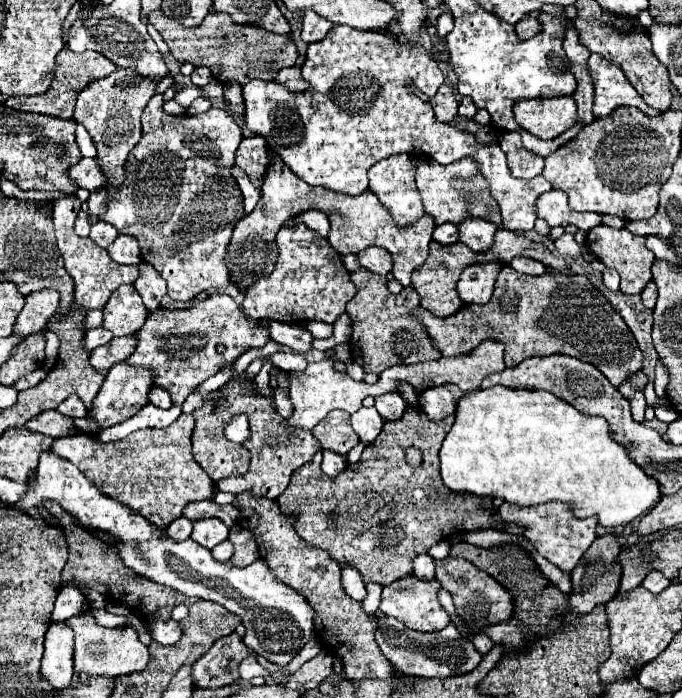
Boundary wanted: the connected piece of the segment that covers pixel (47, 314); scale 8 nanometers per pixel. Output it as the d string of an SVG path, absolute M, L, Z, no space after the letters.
M42 289L26 295L26 303L16 317L12 333L24 339L32 333L42 331L50 321L50 317L56 313L58 303L60 303L60 295L58 291L52 291L52 289Z

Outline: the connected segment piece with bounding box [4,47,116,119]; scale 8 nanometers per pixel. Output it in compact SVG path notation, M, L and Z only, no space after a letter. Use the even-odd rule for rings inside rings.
M64 47L60 51L60 55L56 57L56 71L54 71L54 81L52 87L44 93L44 95L34 95L34 97L12 97L8 99L4 105L16 111L28 111L28 113L44 113L44 115L52 115L52 117L62 117L62 119L70 119L74 113L74 105L76 105L76 97L78 93L86 87L88 81L100 79L104 75L110 75L116 69L116 65L110 59L104 59L104 55L94 53L94 51L84 51L84 53L74 53L68 47Z

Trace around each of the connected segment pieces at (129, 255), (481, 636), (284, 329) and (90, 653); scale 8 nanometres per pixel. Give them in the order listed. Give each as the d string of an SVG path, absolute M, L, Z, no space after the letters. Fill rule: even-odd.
M118 235L116 241L108 247L108 255L122 265L138 265L142 261L138 241L130 235Z
M478 633L478 635L472 635L470 637L470 641L474 643L474 647L482 653L482 655L486 655L492 647L494 647L494 641L486 635L486 633Z
M270 323L270 337L294 351L306 353L312 349L312 335L300 325L286 325L286 323Z
M94 609L84 611L80 615L74 615L68 619L72 623L72 629L76 631L76 655L74 655L74 671L76 673L86 673L88 677L92 675L128 675L134 671L142 671L150 659L146 645L140 643L138 639L138 629L134 625L126 627L100 627L94 619Z

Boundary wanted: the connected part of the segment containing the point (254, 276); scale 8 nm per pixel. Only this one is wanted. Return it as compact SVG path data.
M272 153L272 161L264 173L264 183L262 183L262 197L258 207L250 213L244 215L232 233L228 251L226 251L226 265L232 277L232 283L238 285L240 291L248 291L256 281L262 277L268 277L274 267L276 267L276 233L280 227L298 217L300 213L308 209L318 209L328 215L330 219L330 233L328 241L330 245L340 253L358 253L364 251L372 245L386 249L392 255L392 275L404 285L410 285L410 275L412 271L422 265L428 257L428 243L432 241L432 231L434 231L434 219L432 215L424 213L418 221L410 223L408 227L398 227L388 209L378 201L378 197L366 189L360 195L342 195L336 191L328 191L326 187L308 187L302 179L296 179L288 167L284 167L284 161L280 161L280 155Z

